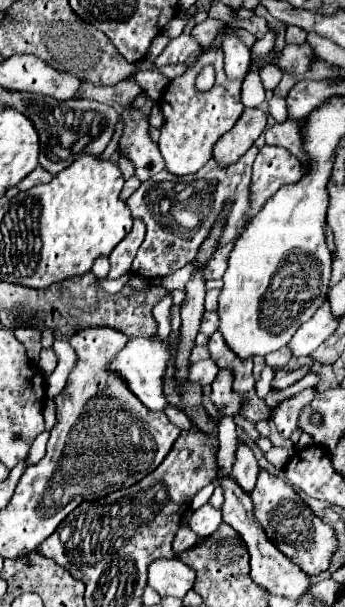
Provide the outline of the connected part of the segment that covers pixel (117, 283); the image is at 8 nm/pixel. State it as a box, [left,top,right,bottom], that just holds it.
[97,272,133,294]

